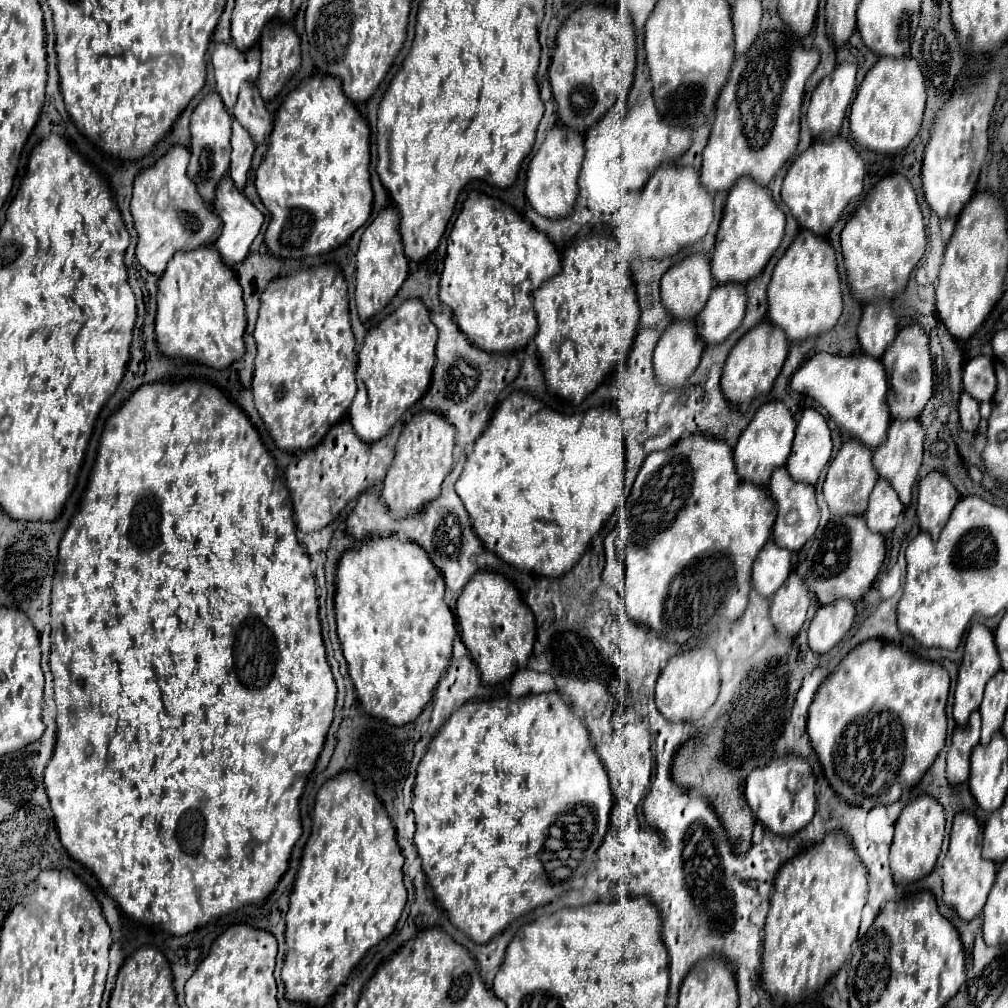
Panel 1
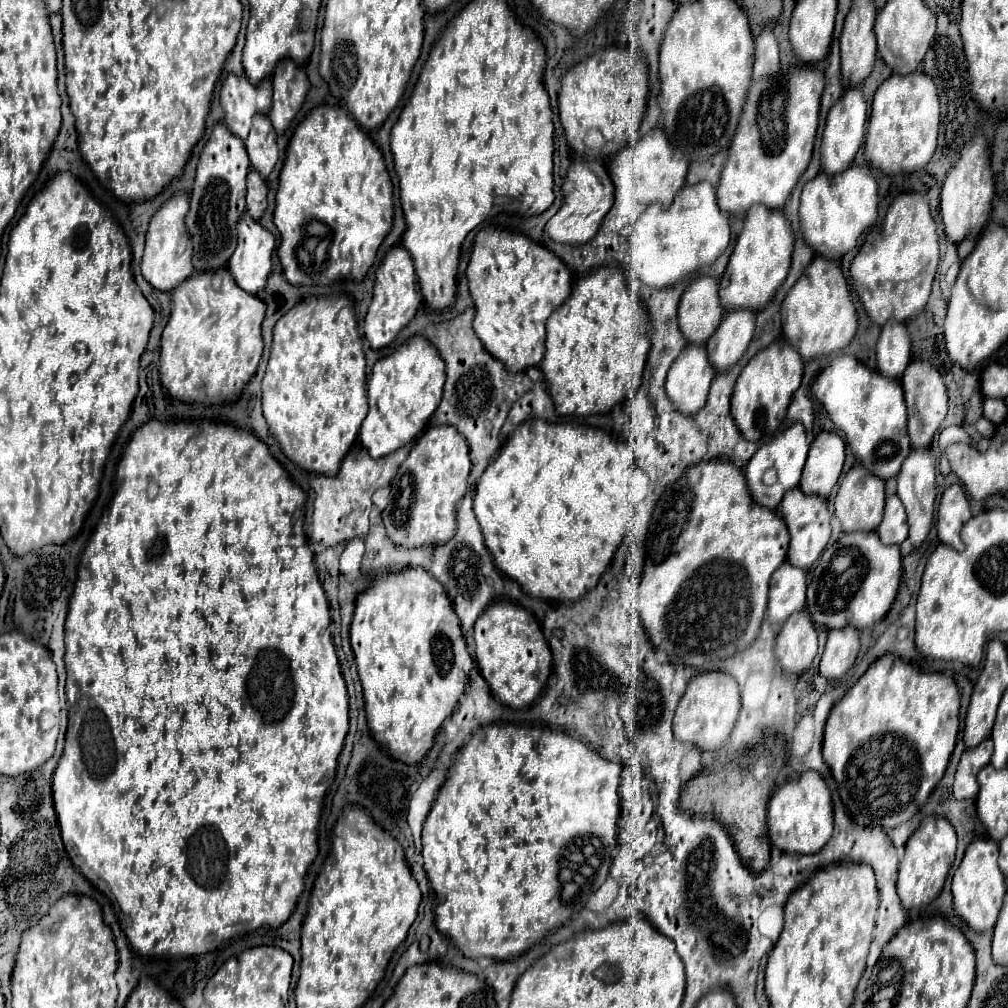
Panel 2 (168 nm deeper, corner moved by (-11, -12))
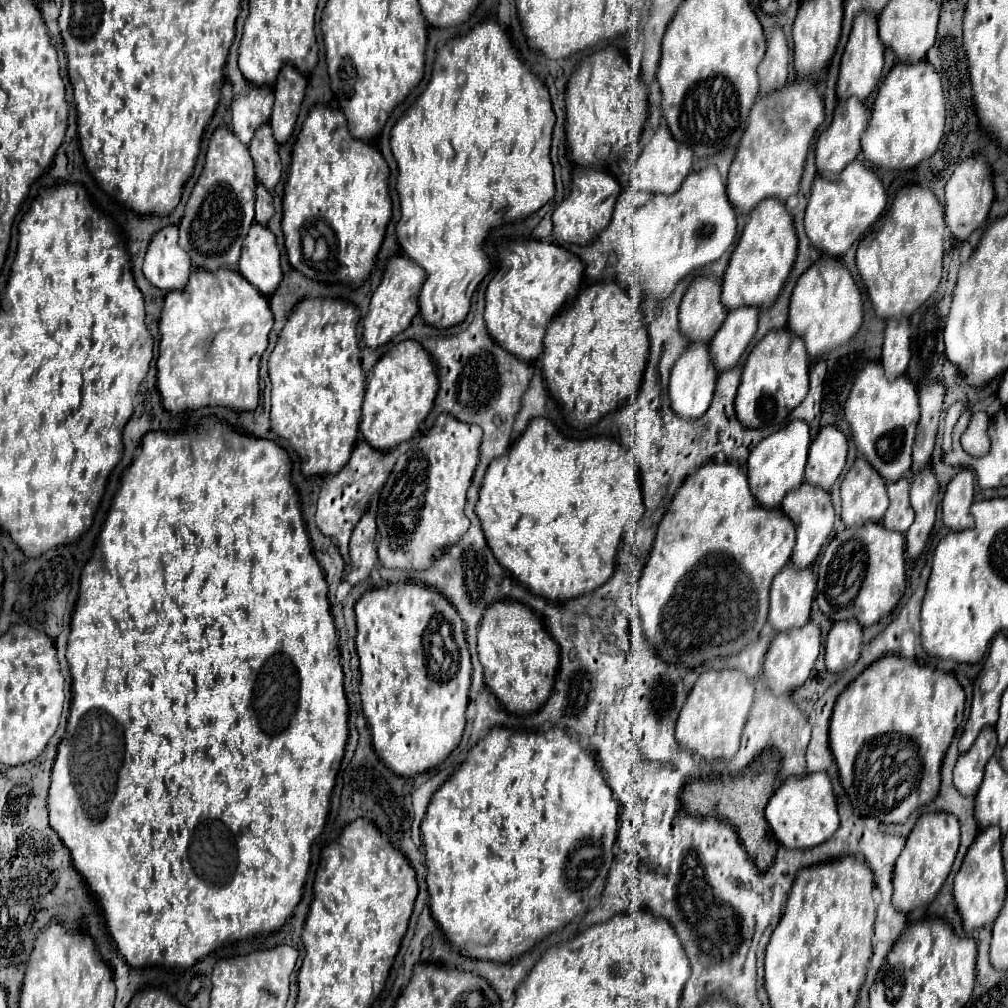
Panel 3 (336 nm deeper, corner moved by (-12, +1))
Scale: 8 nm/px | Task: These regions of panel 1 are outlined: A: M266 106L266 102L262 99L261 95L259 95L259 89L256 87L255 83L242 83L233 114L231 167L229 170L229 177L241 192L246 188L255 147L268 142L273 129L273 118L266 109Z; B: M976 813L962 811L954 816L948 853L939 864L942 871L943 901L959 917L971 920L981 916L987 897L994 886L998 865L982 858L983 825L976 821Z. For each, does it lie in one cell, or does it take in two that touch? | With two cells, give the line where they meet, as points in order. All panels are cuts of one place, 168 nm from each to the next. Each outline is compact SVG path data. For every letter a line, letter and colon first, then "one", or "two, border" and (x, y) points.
A: two, border (234, 119), (247, 132), (255, 146)
B: one

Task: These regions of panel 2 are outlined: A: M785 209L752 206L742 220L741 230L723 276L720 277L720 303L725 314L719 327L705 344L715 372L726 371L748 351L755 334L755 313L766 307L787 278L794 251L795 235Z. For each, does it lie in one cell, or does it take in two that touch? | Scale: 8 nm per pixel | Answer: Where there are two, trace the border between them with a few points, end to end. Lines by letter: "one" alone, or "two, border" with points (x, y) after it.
A: two, border (725, 311), (731, 310), (734, 307), (747, 307), (755, 312)

